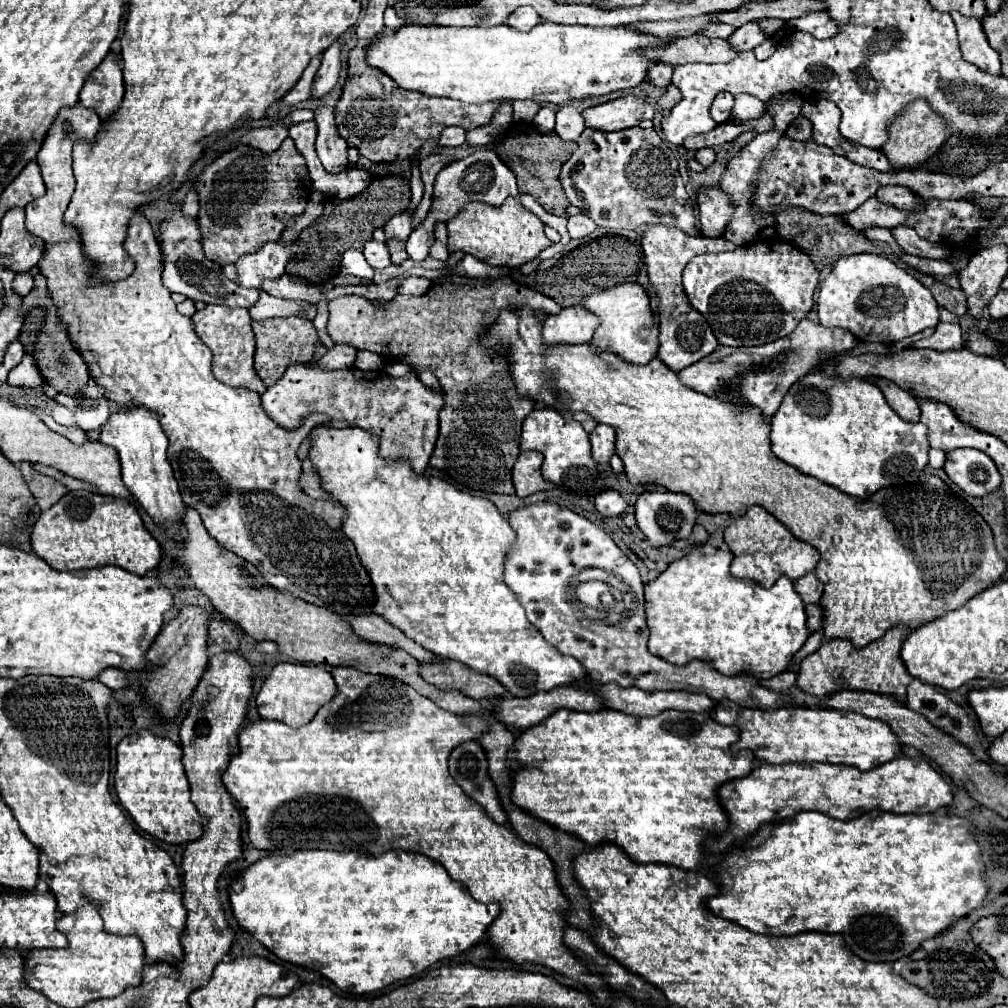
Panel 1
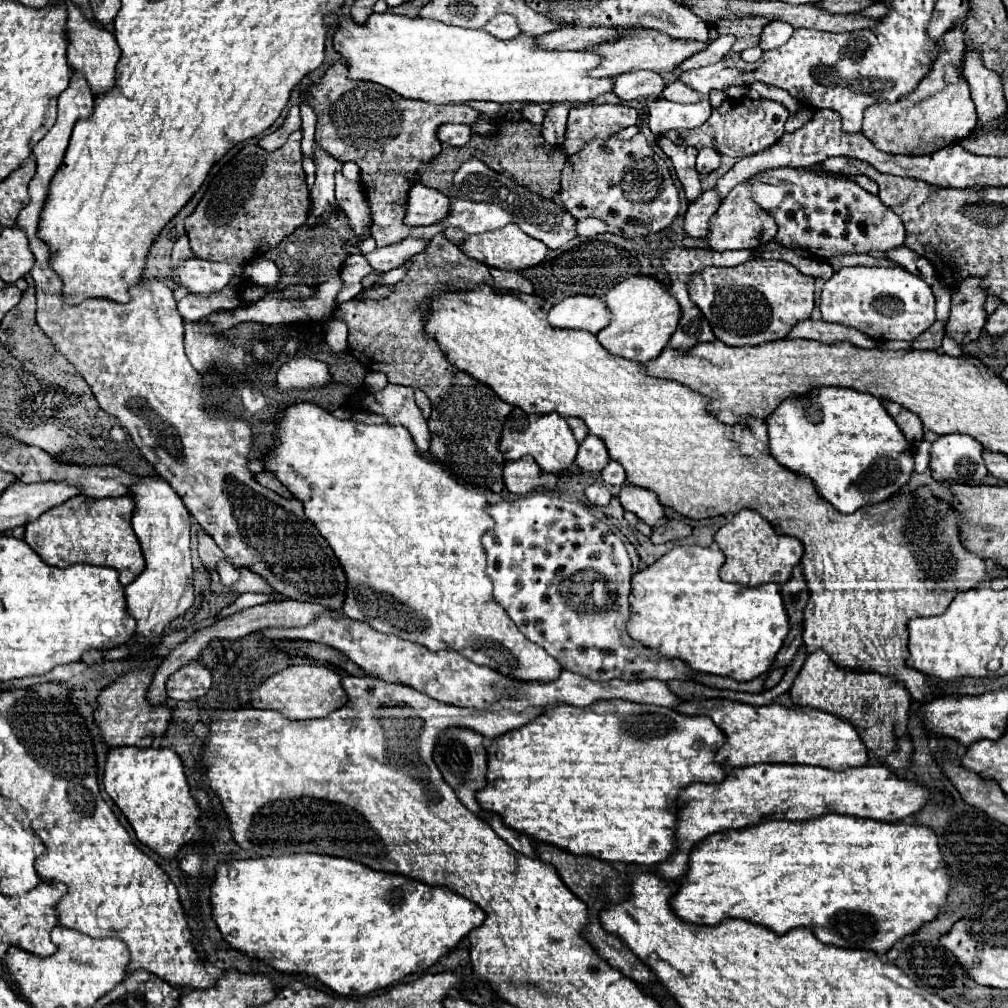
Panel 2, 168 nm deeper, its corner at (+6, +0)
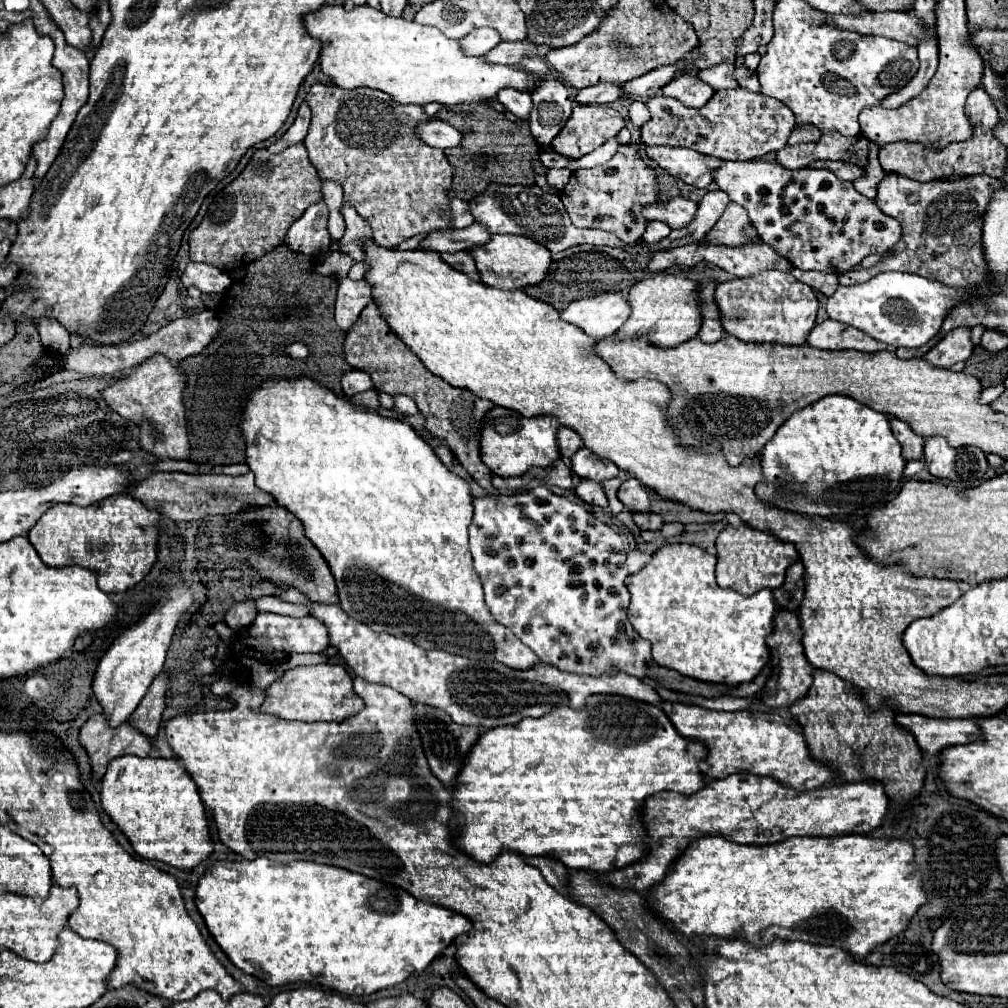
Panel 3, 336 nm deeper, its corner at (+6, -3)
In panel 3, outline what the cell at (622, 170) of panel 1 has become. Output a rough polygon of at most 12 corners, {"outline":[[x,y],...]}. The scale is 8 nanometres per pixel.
{"outline":[[634,144],[572,172],[560,200],[574,226],[638,242],[660,200]]}

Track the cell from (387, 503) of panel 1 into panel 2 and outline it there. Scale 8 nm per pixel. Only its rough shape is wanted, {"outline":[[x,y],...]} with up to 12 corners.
{"outline":[[294,403],[274,473],[346,617],[514,679],[554,657],[490,597],[494,521],[406,427]]}

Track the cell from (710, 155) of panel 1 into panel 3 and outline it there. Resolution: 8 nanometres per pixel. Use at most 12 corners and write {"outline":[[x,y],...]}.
{"outline":[[726,162],[714,182],[792,266],[846,272],[898,220],[830,170]]}

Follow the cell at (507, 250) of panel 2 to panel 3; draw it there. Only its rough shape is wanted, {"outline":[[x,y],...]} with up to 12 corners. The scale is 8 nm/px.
{"outline":[[516,234],[468,250],[482,280],[516,290],[544,280],[550,252]]}

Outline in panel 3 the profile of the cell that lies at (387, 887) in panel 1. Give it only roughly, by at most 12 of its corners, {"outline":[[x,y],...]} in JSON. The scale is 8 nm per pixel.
{"outline":[[212,868],[196,906],[270,986],[372,994],[466,916],[346,868]]}

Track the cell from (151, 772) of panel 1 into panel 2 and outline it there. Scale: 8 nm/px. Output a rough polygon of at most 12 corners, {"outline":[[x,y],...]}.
{"outline":[[110,749],[104,789],[174,859],[200,829],[172,749]]}

